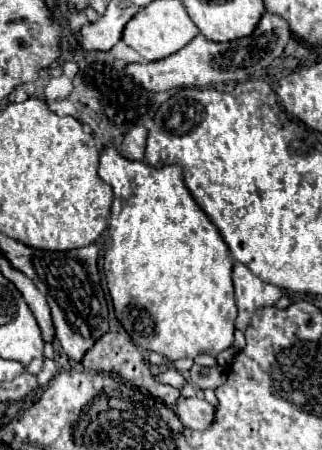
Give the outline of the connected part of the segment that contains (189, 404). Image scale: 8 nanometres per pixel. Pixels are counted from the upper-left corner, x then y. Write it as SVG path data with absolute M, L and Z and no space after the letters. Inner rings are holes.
M178 397L176 405L174 405L176 415L180 417L180 421L184 423L184 427L190 429L198 429L204 431L212 425L214 419L214 407L198 397Z

